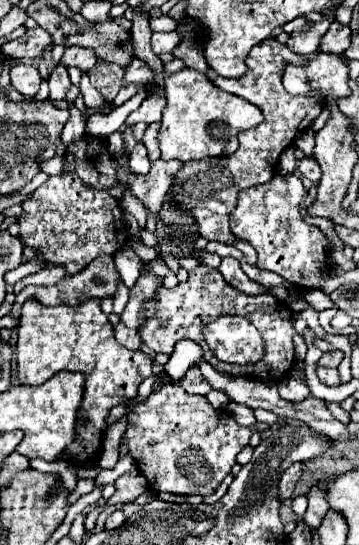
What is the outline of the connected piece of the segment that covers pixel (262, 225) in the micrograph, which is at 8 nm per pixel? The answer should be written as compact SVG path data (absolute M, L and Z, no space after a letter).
M276 174L270 182L240 192L238 206L230 214L230 230L236 238L248 240L258 252L256 266L280 274L300 290L320 288L320 280L330 278L330 238L300 216L300 204L306 198L302 180L294 174Z

